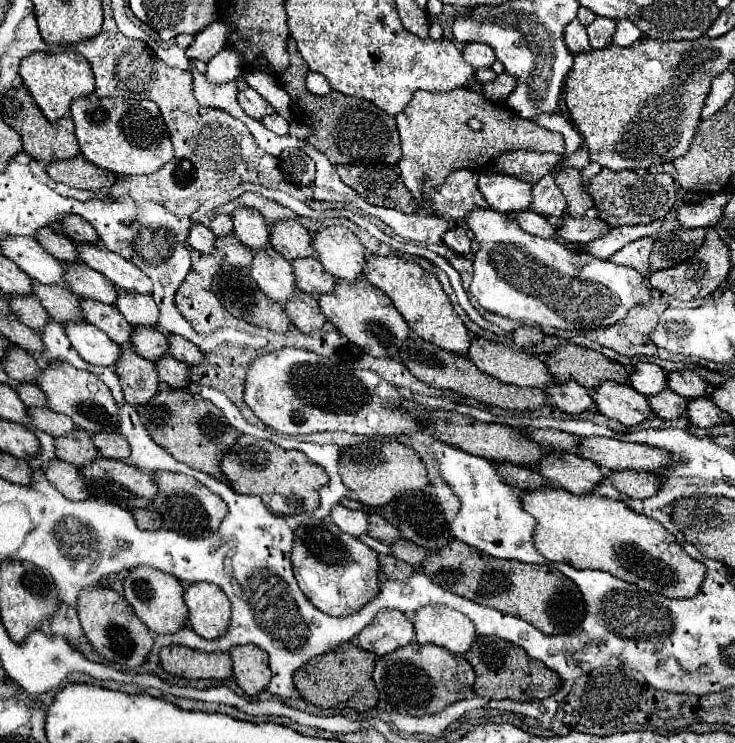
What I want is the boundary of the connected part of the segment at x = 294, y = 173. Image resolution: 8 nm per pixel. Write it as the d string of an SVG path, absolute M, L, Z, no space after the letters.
M285 149L279 157L279 171L293 185L311 185L315 181L313 159L301 149Z

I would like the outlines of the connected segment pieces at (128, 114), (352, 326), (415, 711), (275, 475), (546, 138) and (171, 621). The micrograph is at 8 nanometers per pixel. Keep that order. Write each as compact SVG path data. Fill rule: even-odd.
M95 93L77 97L71 103L71 119L81 147L81 155L93 165L121 175L145 175L157 171L173 159L173 145L163 117L153 101L125 97L99 99Z
M359 275L355 281L339 279L333 293L319 297L319 309L339 333L343 333L351 343L373 357L395 357L397 349L409 335L409 325L393 307L391 299L385 297L385 293L381 293L377 287L373 287L363 275Z
M413 643L413 645L405 645L403 649L397 649L395 653L387 653L379 657L373 671L373 681L381 693L381 699L389 705L389 709L407 715L433 715L437 711L443 711L447 705L467 697L465 693L473 687L475 671L463 655L451 655L447 653L447 649L441 649L431 643L429 645Z
M241 435L229 453L221 459L221 471L229 485L237 493L259 495L265 507L277 515L295 515L301 511L313 511L319 507L317 489L325 485L327 473L311 465L301 451L285 451L271 441Z
M465 87L447 93L415 91L407 107L395 117L401 137L401 177L407 189L429 215L435 215L423 195L423 183L429 181L433 189L439 189L443 181L457 169L479 169L493 161L493 157L507 151L551 151L565 153L563 135L543 129L529 119L517 117L509 107L485 101L483 95Z
M149 565L131 569L131 573L127 575L127 579L123 583L123 595L125 595L127 603L133 607L133 611L137 613L137 617L149 627L149 631L175 633L187 621L187 607L183 603L183 587L177 577L173 577L165 571L153 569Z

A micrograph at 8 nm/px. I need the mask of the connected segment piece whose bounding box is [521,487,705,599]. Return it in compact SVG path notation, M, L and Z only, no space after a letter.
M541 487L541 489L523 491L521 503L523 509L537 521L533 533L533 545L547 561L563 561L579 569L601 569L627 583L635 583L639 589L659 593L671 599L693 597L703 583L705 567L695 559L691 559L661 523L635 513L623 501L609 499L597 493L573 495L569 491L561 491L555 487L545 487L545 489Z

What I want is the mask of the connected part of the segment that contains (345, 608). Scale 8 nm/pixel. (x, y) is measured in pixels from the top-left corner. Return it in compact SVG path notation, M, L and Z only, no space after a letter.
M329 519L295 529L291 563L301 591L319 611L327 615L355 613L375 597L379 587L377 553L353 535L341 533Z

